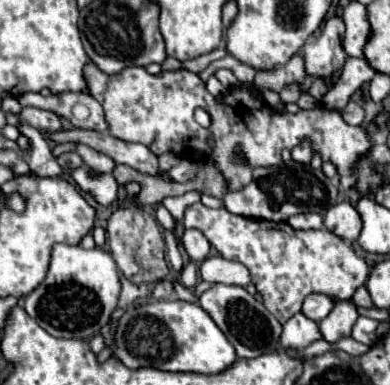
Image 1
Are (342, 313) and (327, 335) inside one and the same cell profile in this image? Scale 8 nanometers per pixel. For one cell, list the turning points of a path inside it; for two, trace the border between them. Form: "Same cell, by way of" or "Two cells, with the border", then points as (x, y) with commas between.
Same cell, by way of (335, 324)

